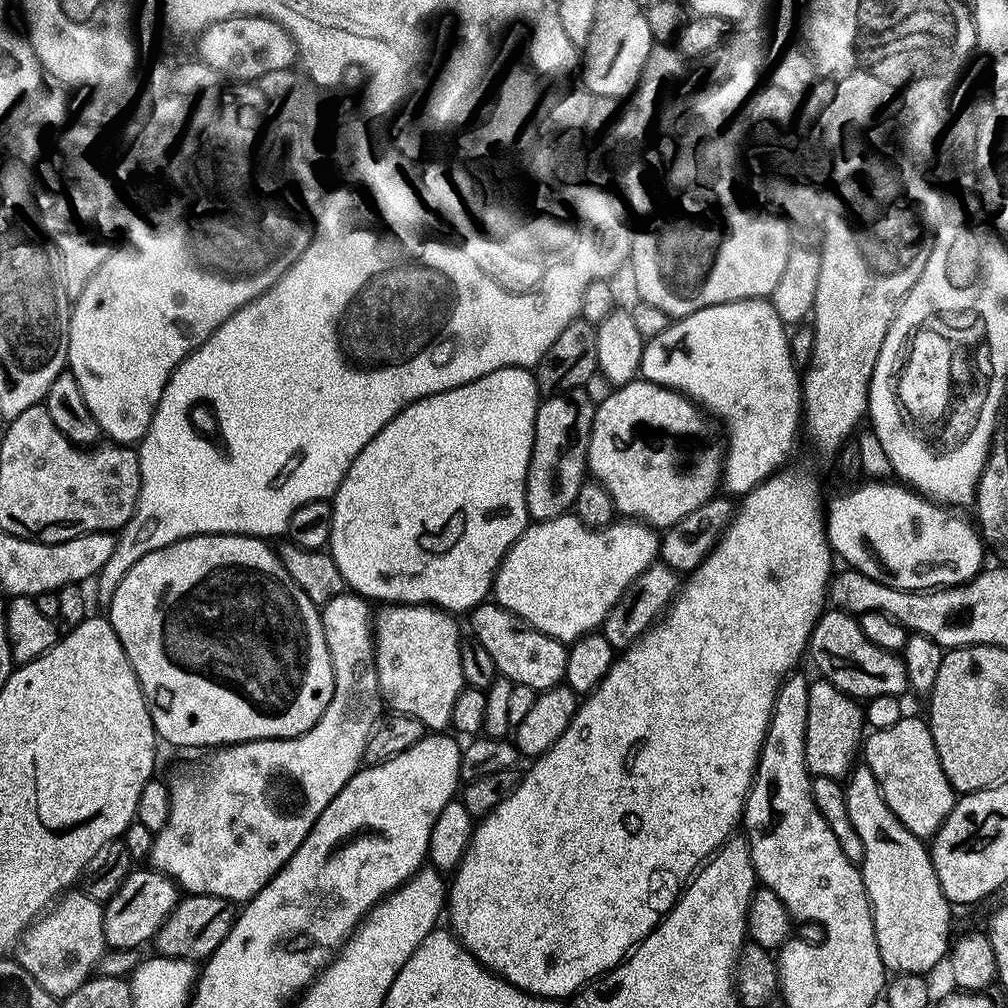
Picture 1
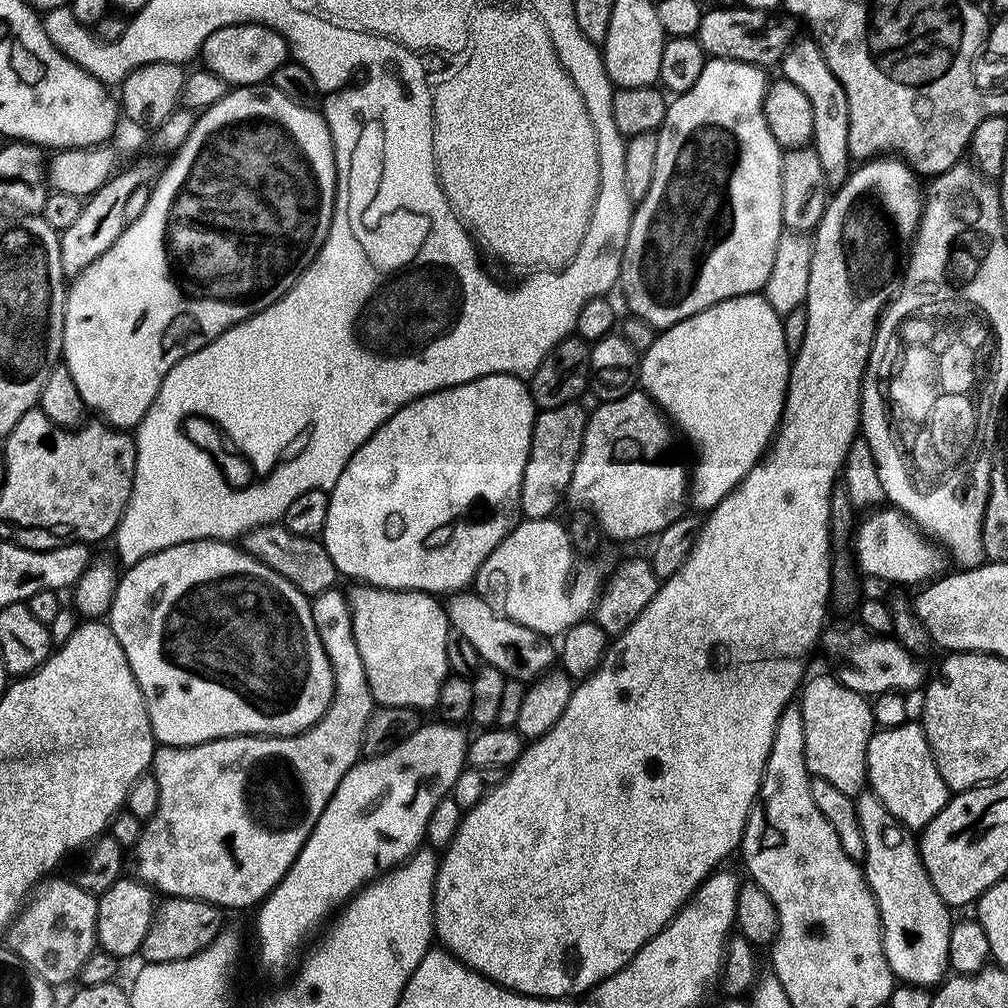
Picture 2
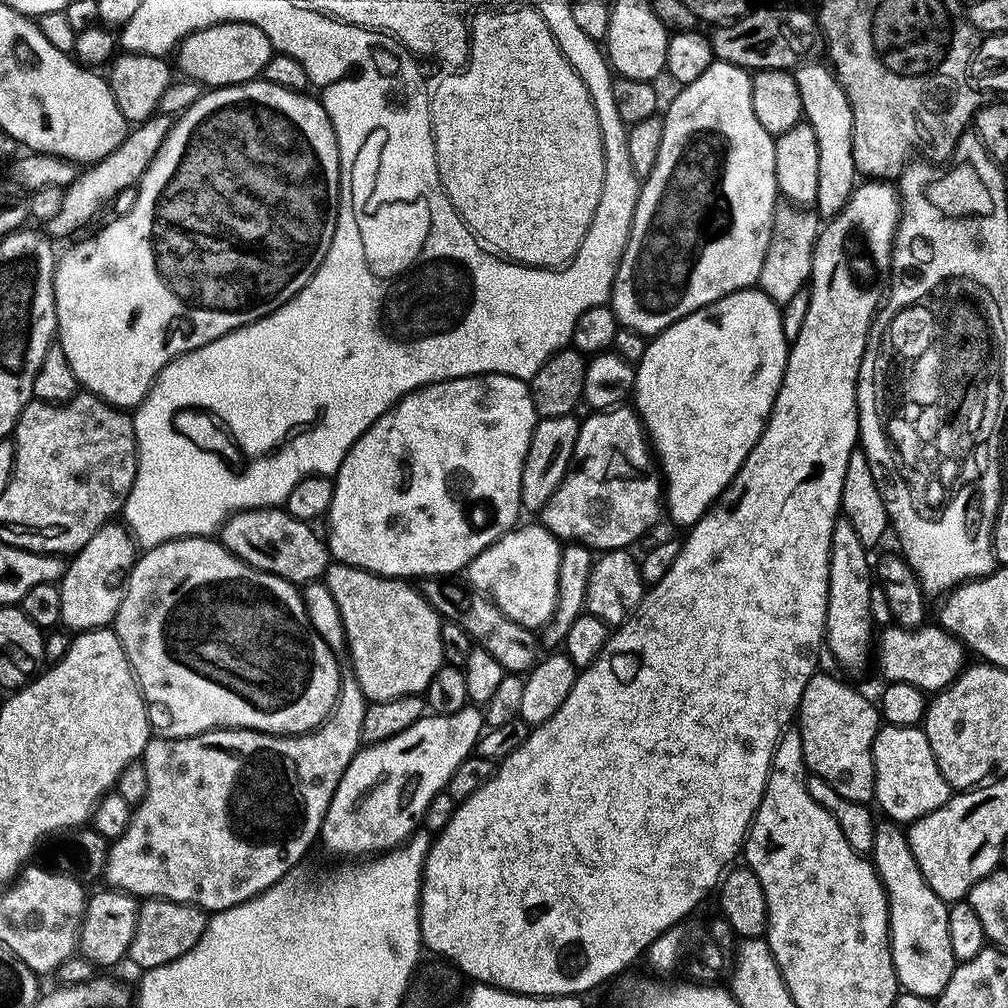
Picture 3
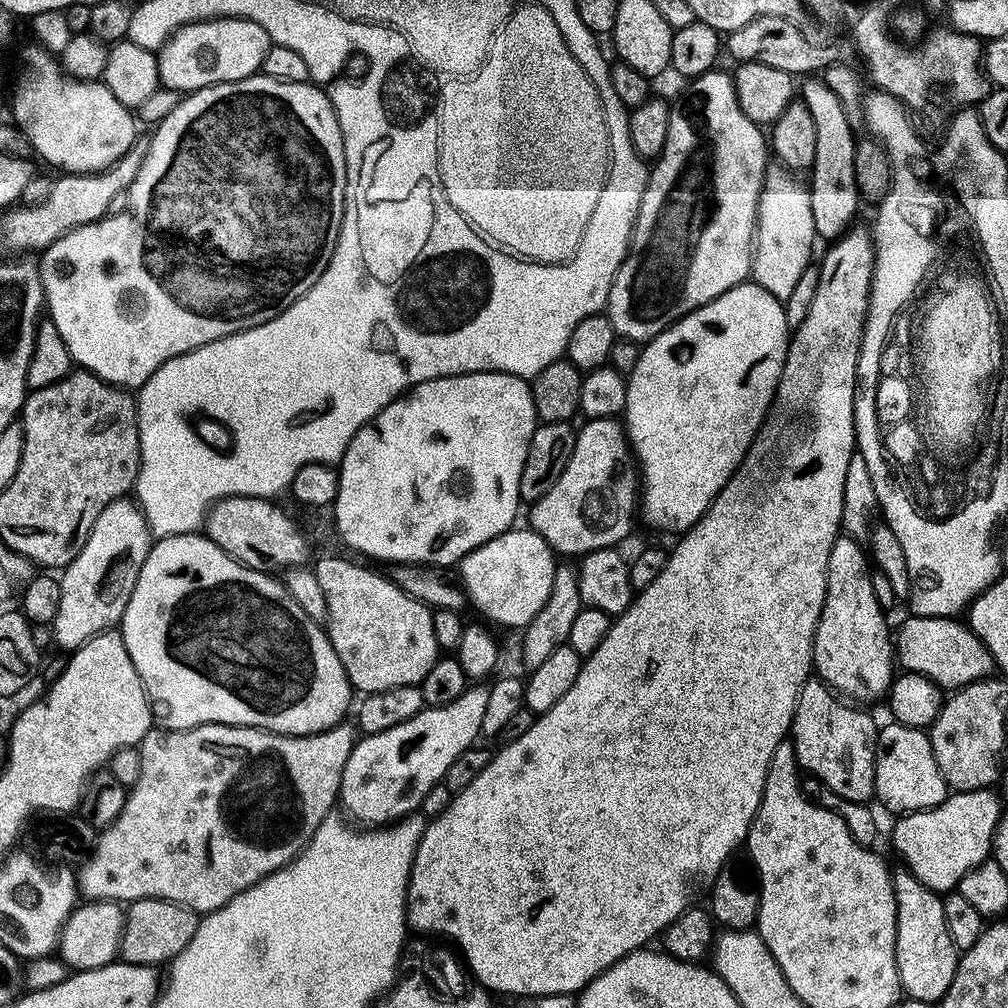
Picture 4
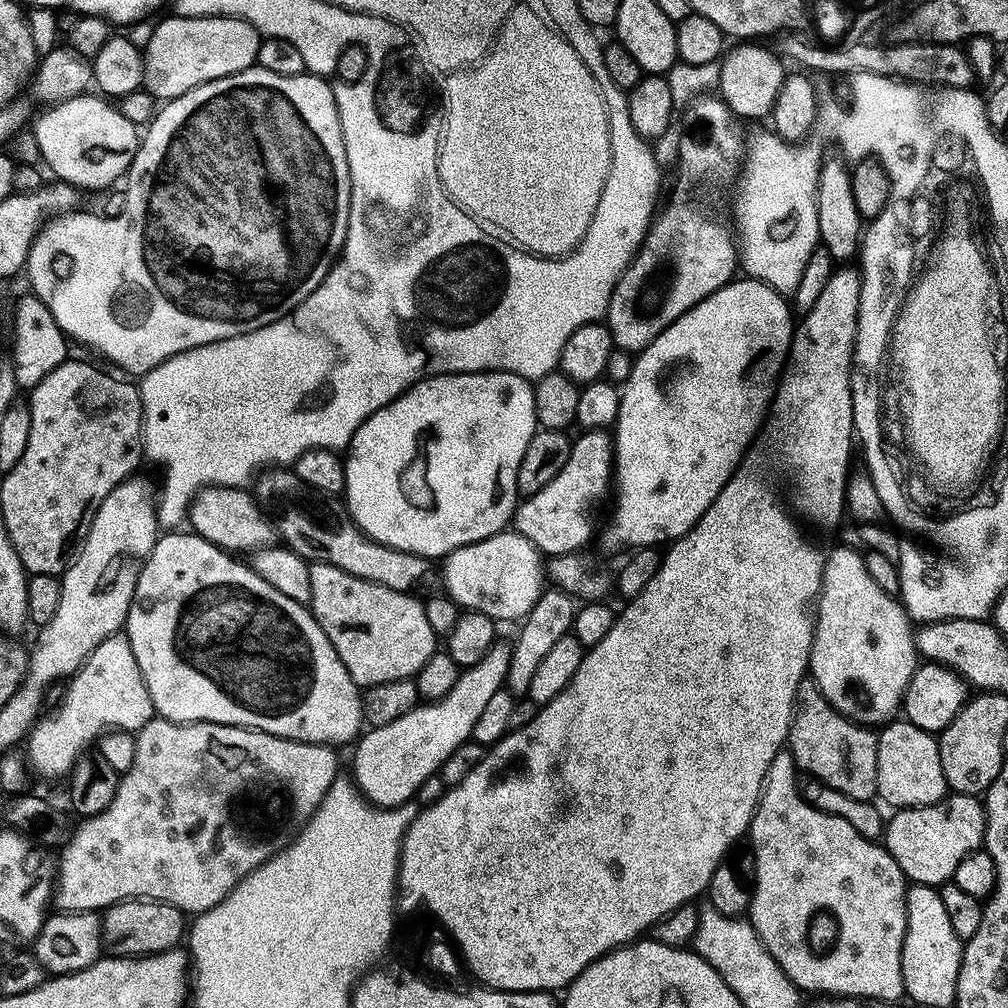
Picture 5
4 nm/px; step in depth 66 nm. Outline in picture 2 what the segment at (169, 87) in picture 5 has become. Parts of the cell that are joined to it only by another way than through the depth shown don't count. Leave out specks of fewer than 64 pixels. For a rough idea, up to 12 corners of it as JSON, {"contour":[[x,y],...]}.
{"contour":[[262,24],[202,40],[203,67],[228,86],[260,86],[289,59]]}

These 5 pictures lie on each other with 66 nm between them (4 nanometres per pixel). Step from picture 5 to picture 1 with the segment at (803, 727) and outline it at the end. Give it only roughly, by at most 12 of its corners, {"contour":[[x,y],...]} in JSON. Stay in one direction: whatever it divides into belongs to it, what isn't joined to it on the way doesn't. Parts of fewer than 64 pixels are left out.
{"contour":[[823,678],[809,683],[804,763],[847,777],[866,712]]}

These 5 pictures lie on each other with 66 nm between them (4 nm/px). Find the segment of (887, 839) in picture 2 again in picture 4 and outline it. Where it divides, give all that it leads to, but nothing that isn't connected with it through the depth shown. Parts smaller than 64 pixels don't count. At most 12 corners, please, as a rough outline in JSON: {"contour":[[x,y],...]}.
{"contour":[[892,872],[896,965],[911,999],[935,1005],[958,950],[943,899]]}

